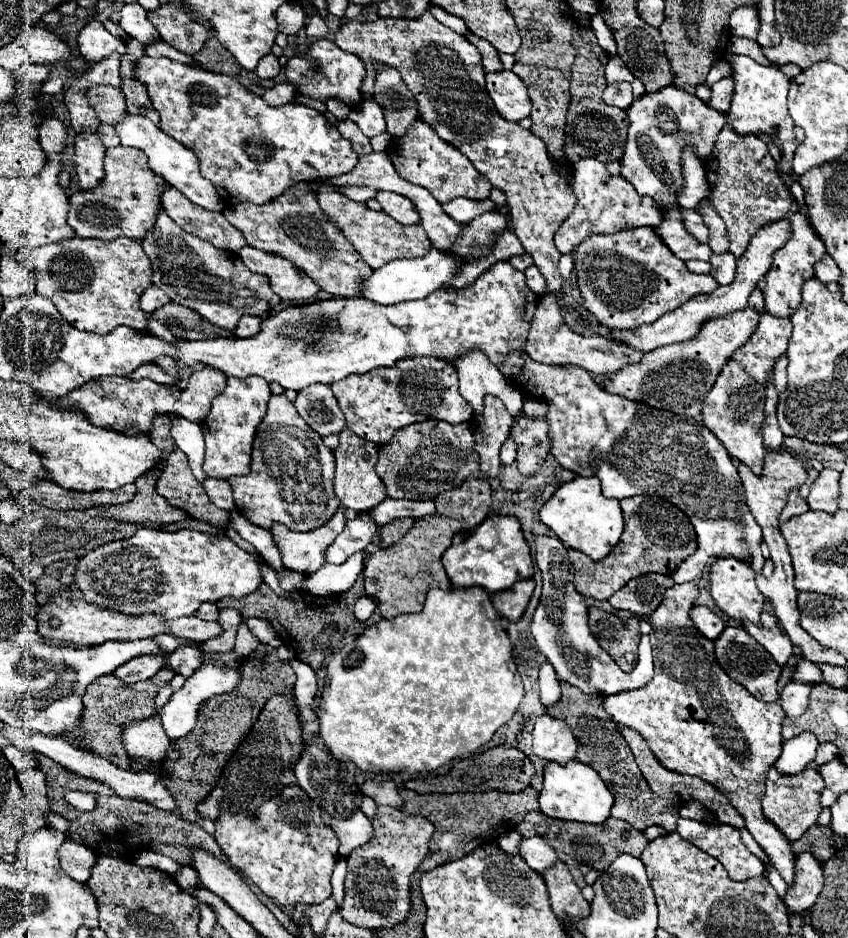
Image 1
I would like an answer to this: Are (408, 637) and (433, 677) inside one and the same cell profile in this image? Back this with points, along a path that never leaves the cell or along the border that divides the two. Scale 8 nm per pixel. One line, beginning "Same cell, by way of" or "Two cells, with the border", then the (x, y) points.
Same cell, by way of (420, 661)

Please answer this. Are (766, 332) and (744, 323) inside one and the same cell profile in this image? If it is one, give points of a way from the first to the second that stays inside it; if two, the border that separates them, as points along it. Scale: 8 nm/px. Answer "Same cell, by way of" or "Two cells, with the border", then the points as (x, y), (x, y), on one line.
Two cells, with the border (732, 357), (733, 352), (743, 346), (751, 338), (752, 333), (755, 333), (762, 315)

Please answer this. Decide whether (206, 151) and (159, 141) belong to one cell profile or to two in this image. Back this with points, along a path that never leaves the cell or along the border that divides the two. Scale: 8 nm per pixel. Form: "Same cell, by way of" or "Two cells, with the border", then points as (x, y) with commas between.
Two cells, with the border (160, 127), (160, 129), (165, 131), (165, 134), (172, 136), (177, 142), (195, 152), (200, 162), (200, 173), (207, 180), (210, 180), (217, 190)

